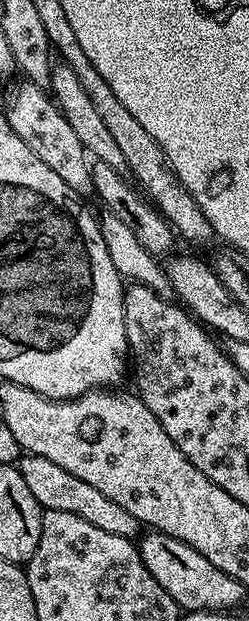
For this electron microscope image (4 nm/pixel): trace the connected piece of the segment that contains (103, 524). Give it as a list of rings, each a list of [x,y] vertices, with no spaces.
[[[26,453],[20,459],[19,469],[23,476],[27,488],[31,488],[31,496],[45,510],[58,510],[59,512],[71,512],[75,516],[82,516],[89,524],[94,524],[95,528],[100,528],[103,532],[109,532],[115,536],[123,536],[130,540],[136,539],[141,532],[140,522],[135,520],[131,512],[120,507],[107,496],[99,492],[99,488],[91,488],[91,484],[86,484],[79,480],[79,476],[71,476],[71,472],[59,468],[59,464],[51,464],[43,456],[35,456]]]

